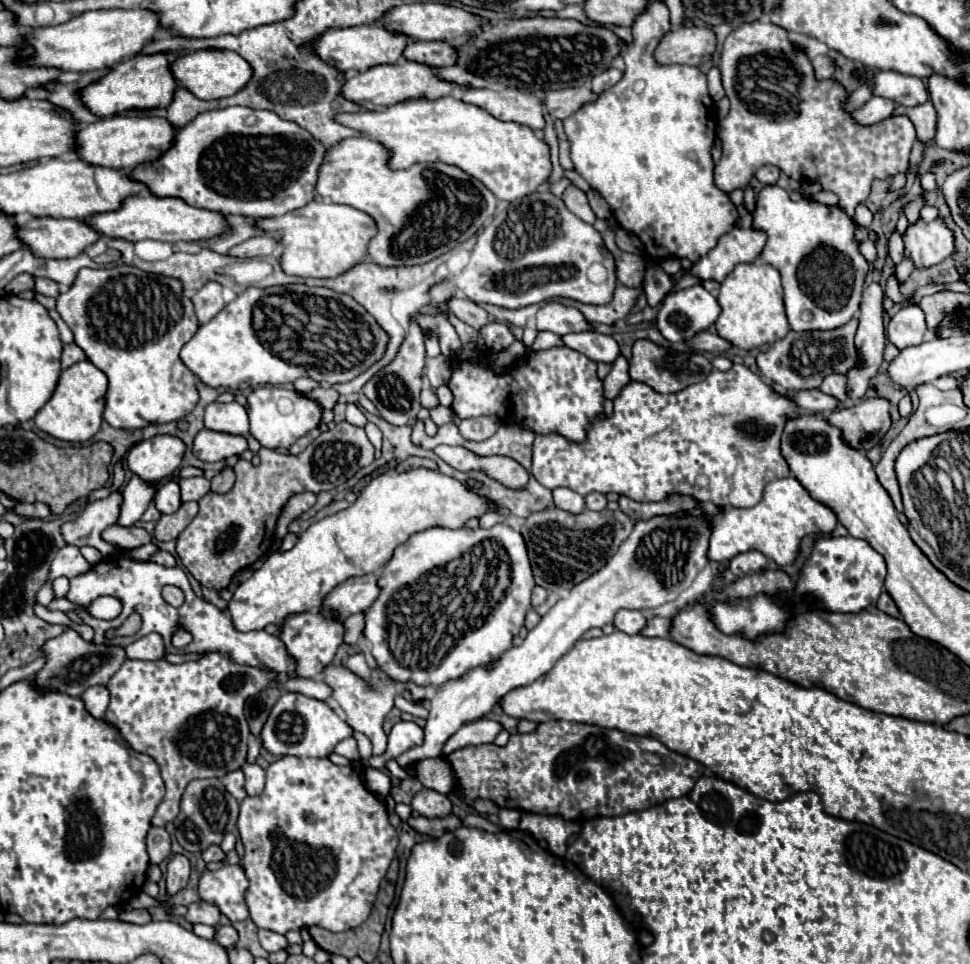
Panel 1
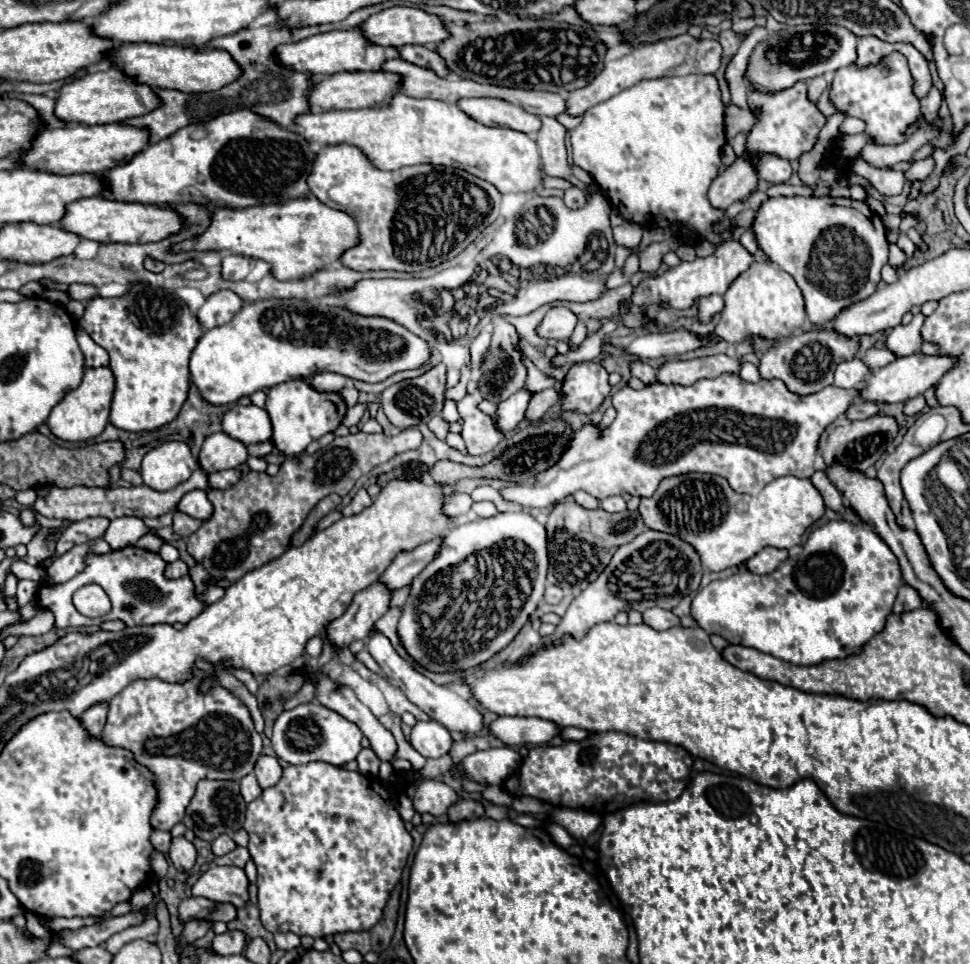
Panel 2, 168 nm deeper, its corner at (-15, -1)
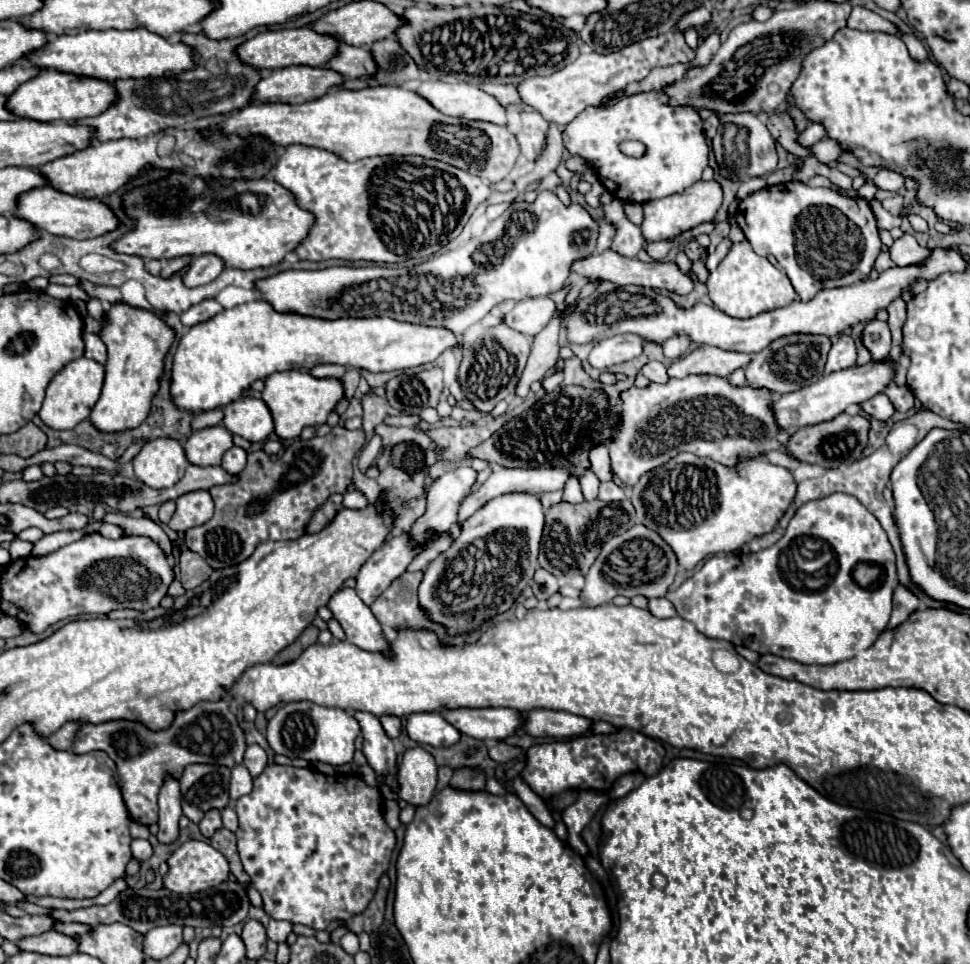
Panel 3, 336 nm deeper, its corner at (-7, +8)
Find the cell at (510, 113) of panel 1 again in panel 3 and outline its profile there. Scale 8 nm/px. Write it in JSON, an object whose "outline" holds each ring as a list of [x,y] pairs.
{"outline":[[[422,80],[416,92],[448,116],[504,124],[506,112],[496,98],[478,86],[458,80]]]}

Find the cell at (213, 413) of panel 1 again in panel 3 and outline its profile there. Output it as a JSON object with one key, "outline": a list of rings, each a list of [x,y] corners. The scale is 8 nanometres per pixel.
{"outline":[[[242,398],[224,408],[224,426],[248,442],[264,442],[274,432],[274,420],[264,400]]]}

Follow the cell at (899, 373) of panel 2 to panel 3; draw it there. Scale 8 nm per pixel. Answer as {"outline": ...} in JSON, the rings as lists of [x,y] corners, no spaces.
{"outline":[[[868,362],[866,366],[852,366],[848,370],[832,372],[830,376],[822,376],[820,382],[814,382],[812,386],[806,386],[804,390],[796,390],[792,394],[774,396],[770,402],[770,408],[774,412],[774,422],[780,432],[792,432],[804,426],[828,422],[842,414],[850,404],[862,404],[882,392],[888,382],[892,382],[894,370],[890,362]]]}

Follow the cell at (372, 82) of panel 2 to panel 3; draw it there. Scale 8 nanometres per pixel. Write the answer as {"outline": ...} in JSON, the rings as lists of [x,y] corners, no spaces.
{"outline":[[[288,66],[272,70],[264,76],[250,98],[254,104],[302,104],[324,96],[334,86],[340,86],[342,78],[334,70],[312,66]]]}

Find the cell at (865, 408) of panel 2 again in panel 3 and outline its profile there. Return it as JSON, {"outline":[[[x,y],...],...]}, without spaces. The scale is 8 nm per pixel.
{"outline":[[[876,394],[874,398],[862,402],[860,406],[862,406],[862,410],[864,410],[866,414],[870,414],[870,416],[876,418],[876,420],[888,420],[888,418],[896,412],[886,394]]]}

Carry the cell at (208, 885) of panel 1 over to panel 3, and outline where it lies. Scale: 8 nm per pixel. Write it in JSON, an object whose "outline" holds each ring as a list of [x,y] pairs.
{"outline":[[[188,840],[180,844],[168,856],[166,862],[168,862],[168,874],[162,876],[162,886],[166,890],[180,892],[180,894],[194,894],[194,892],[206,890],[206,886],[218,886],[230,874],[226,858],[216,848],[212,848],[208,842],[202,842],[202,840]]]}

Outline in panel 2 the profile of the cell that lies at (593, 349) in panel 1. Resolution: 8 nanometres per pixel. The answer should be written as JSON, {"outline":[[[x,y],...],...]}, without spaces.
{"outline":[[[634,359],[632,363],[628,363],[630,367],[630,373],[638,379],[642,379],[646,385],[652,385],[656,383],[656,369],[652,369],[646,361],[640,361],[640,359]]]}

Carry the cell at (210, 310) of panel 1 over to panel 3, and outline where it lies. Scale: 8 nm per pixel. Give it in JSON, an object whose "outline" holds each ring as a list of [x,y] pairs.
{"outline":[[[204,300],[204,302],[200,302],[196,306],[191,306],[187,311],[183,312],[180,320],[184,326],[192,327],[200,324],[200,322],[210,320],[212,316],[216,316],[222,310],[224,308],[216,300]]]}

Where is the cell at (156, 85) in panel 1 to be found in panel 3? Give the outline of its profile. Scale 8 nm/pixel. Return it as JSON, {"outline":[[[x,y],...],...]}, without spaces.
{"outline":[[[42,70],[28,82],[24,82],[12,96],[6,100],[6,110],[18,118],[38,120],[38,122],[76,122],[80,118],[102,114],[116,100],[116,90],[110,82],[96,78],[76,78],[74,74],[64,74],[58,70]]]}

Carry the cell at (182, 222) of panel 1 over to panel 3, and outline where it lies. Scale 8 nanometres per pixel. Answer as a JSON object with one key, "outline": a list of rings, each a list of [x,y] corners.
{"outline":[[[48,186],[32,188],[18,196],[16,200],[16,216],[30,222],[36,230],[52,234],[52,236],[66,236],[66,238],[94,238],[100,234],[106,234],[116,228],[116,218],[112,216],[112,210],[106,208],[100,200],[84,200],[84,198],[72,198],[70,194],[60,194],[58,190],[52,190]]]}

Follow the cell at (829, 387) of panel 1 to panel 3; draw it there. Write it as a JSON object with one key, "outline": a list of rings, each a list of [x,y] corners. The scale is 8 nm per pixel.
{"outline":[[[840,334],[840,338],[832,344],[828,352],[828,362],[824,374],[832,374],[856,364],[856,344],[848,334]]]}

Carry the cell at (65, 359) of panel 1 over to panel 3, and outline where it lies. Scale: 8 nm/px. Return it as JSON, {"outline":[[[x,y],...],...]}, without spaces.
{"outline":[[[84,332],[84,342],[86,342],[86,358],[106,364],[106,344],[100,340],[100,336]]]}

